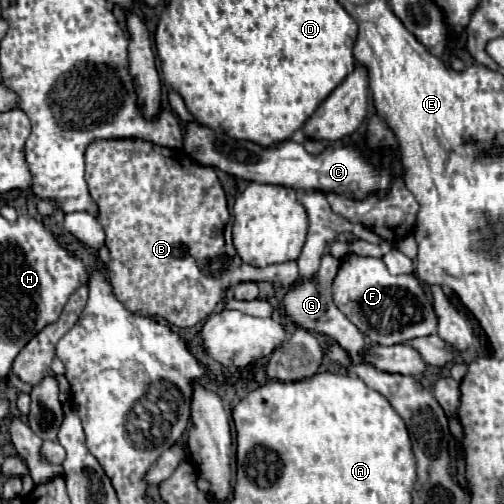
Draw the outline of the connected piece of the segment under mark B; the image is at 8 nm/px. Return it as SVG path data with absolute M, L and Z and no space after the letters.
M110 139L94 141L86 149L86 185L90 197L98 205L98 223L106 233L106 247L110 251L108 277L116 299L132 313L168 321L174 327L188 329L204 321L228 287L242 281L270 281L276 287L292 287L300 275L296 261L270 265L266 269L252 267L230 259L224 249L224 225L230 219L226 193L212 167L198 165L182 149L168 149L144 139Z

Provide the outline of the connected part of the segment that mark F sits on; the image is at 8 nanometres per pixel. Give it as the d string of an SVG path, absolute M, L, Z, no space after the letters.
M348 253L342 257L340 269L332 281L332 299L336 307L378 345L406 343L436 331L438 317L430 297L424 293L414 275L390 275L384 261L376 257L360 257Z

